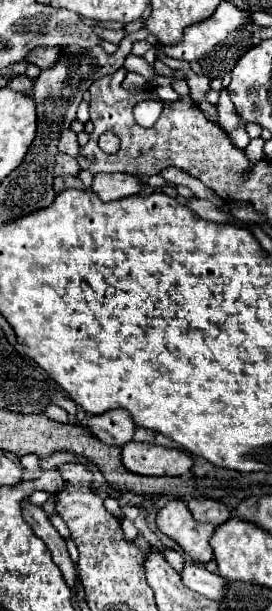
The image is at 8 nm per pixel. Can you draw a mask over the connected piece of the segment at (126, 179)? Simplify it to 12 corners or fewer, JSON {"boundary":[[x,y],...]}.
{"boundary":[[95,174],[91,190],[119,200],[141,190],[129,174]]}

